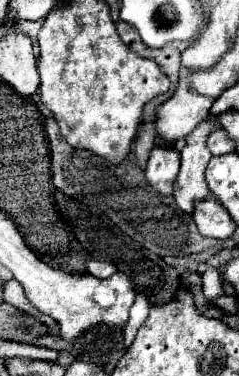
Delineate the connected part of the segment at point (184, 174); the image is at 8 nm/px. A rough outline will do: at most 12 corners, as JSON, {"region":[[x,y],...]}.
{"region":[[216,118],[186,136],[174,200],[186,214],[206,200],[206,138]]}

